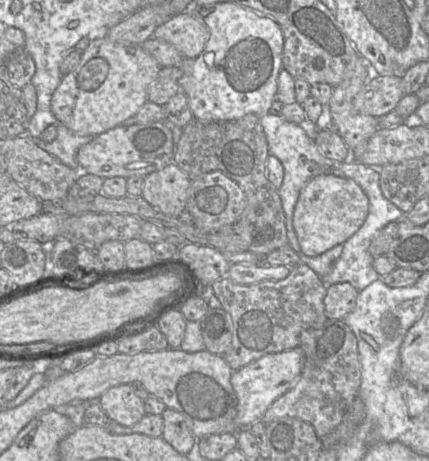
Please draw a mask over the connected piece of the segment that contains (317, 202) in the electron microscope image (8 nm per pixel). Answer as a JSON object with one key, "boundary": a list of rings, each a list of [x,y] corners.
{"boundary":[[[331,174],[312,178],[301,189],[293,213],[293,226],[302,252],[316,257],[343,244],[362,226],[368,211],[368,197],[354,180]]]}

